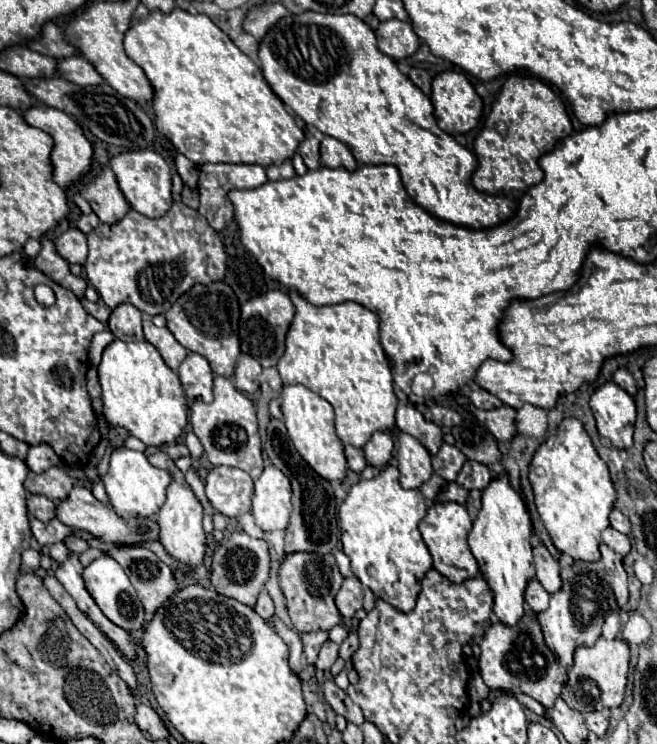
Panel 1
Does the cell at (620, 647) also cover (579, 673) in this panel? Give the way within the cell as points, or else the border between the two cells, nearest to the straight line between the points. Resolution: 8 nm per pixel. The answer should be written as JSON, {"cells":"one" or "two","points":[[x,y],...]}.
{"cells":"one","points":[[593,673]]}

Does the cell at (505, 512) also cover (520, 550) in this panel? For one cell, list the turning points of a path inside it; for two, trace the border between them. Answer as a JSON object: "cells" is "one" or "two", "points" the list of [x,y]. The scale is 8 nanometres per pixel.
{"cells":"one","points":[[511,531]]}

